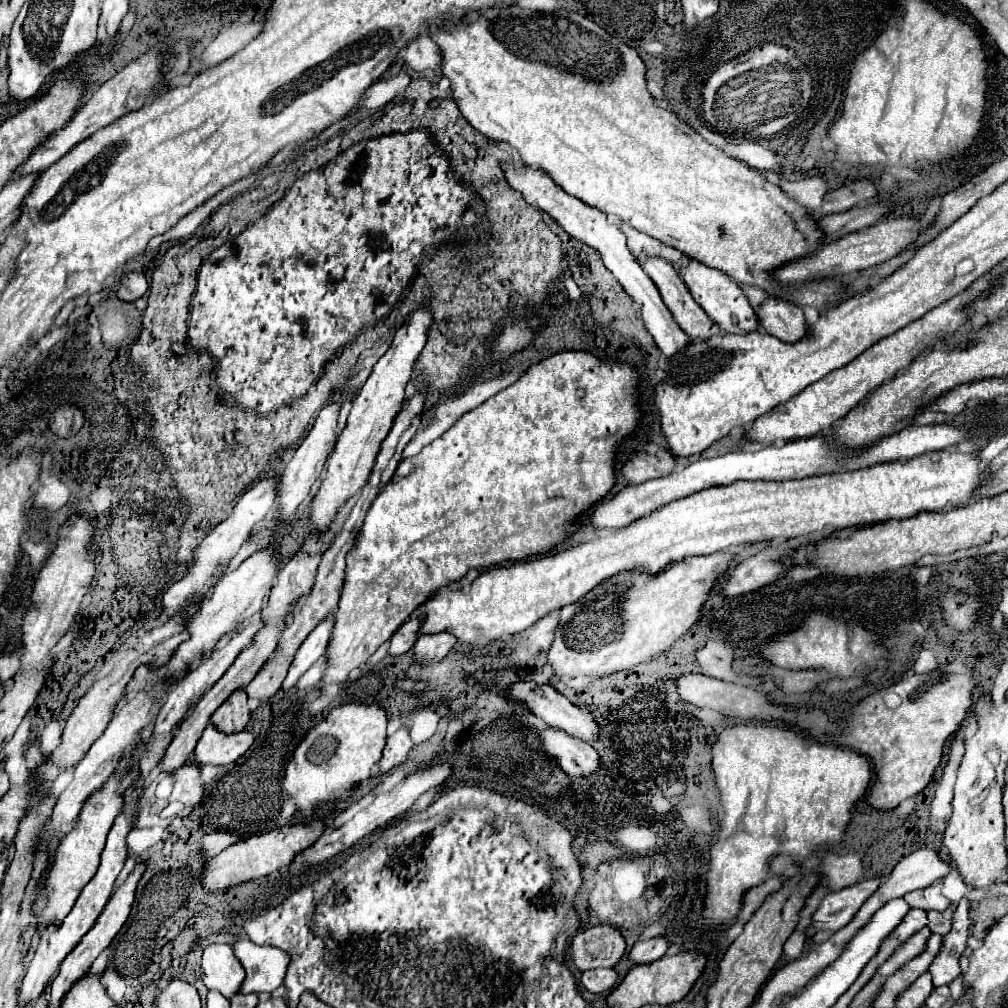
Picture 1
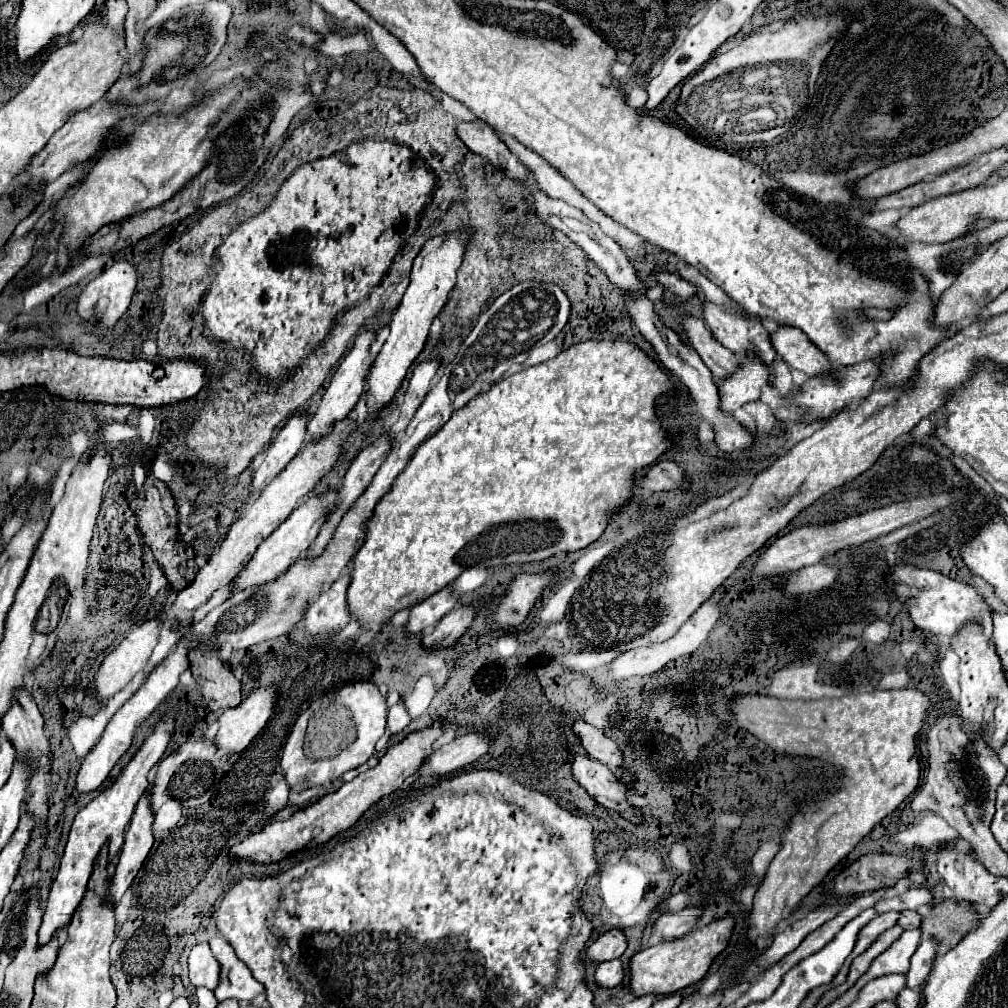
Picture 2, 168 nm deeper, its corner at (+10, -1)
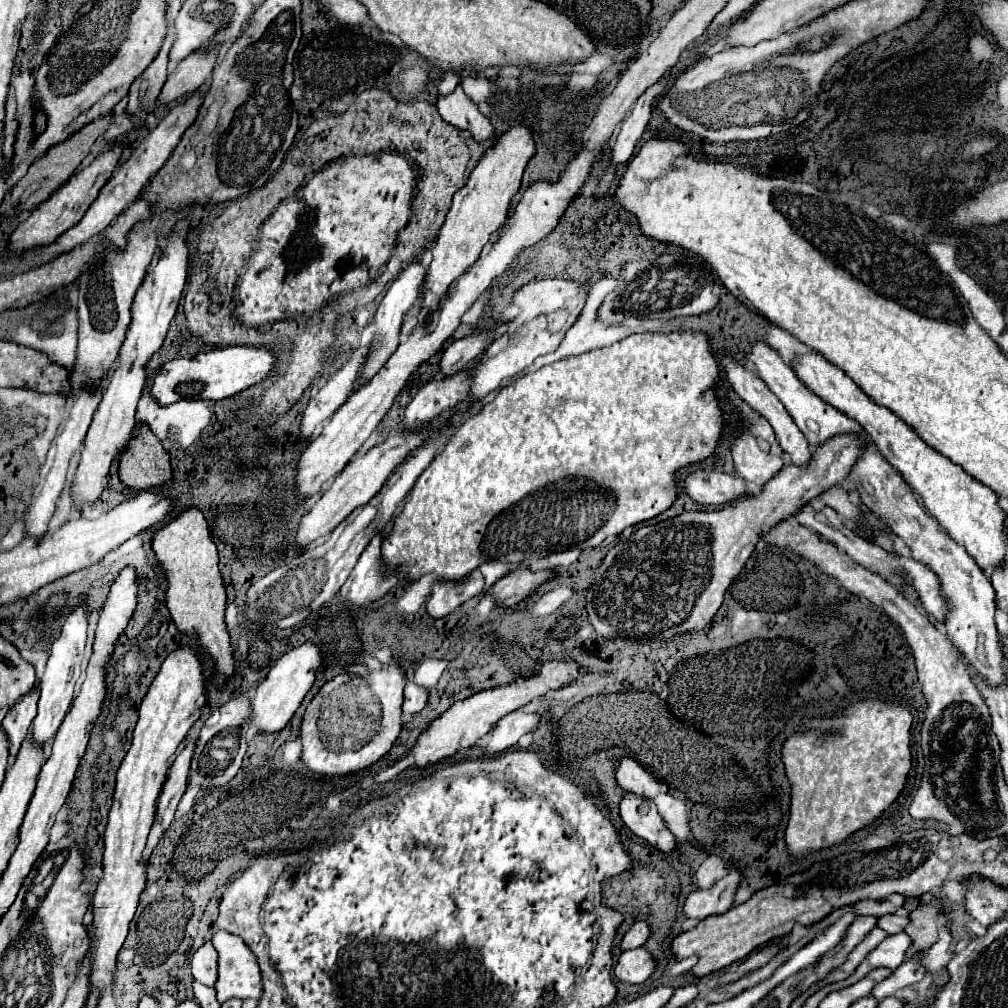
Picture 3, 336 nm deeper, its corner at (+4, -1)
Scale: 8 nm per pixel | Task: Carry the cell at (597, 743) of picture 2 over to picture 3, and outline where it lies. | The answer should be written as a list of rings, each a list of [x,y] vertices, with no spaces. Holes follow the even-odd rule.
[[[621,757],[615,763],[615,779],[625,791],[633,791],[643,797],[653,797],[661,791],[667,791],[667,785],[645,771],[637,761],[629,757]]]

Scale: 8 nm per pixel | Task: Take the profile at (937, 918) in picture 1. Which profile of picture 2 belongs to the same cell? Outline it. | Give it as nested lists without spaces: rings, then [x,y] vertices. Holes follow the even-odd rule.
[[[901,911],[897,925],[903,929],[917,929],[921,925],[921,915],[917,911]]]

